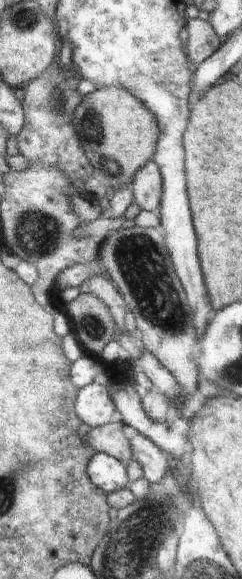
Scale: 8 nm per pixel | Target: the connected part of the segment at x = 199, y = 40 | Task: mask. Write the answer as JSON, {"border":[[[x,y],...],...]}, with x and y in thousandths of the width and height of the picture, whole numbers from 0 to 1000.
{"border":[[[843,28],[777,35],[777,59],[777,69],[764,73],[777,100],[810,112],[855,105],[917,78],[921,67],[893,60]]]}

